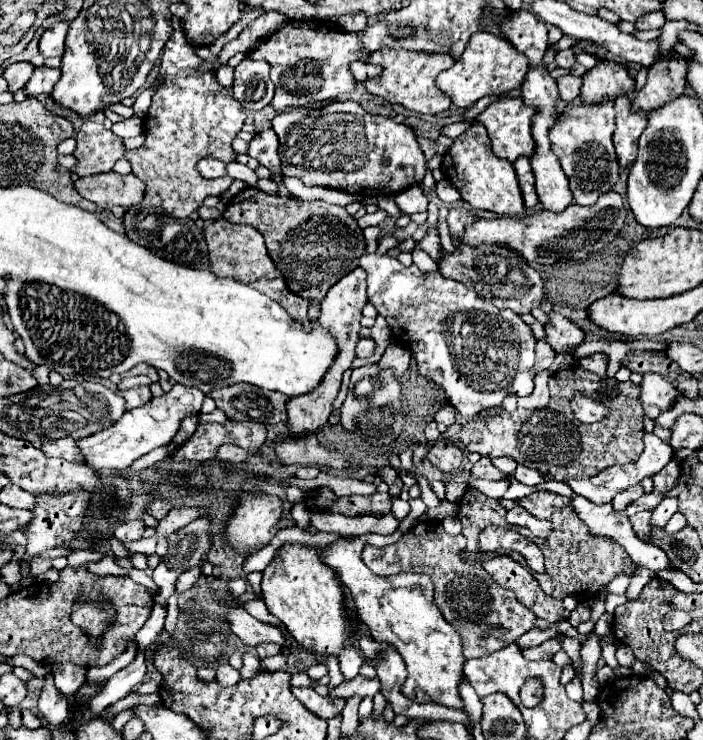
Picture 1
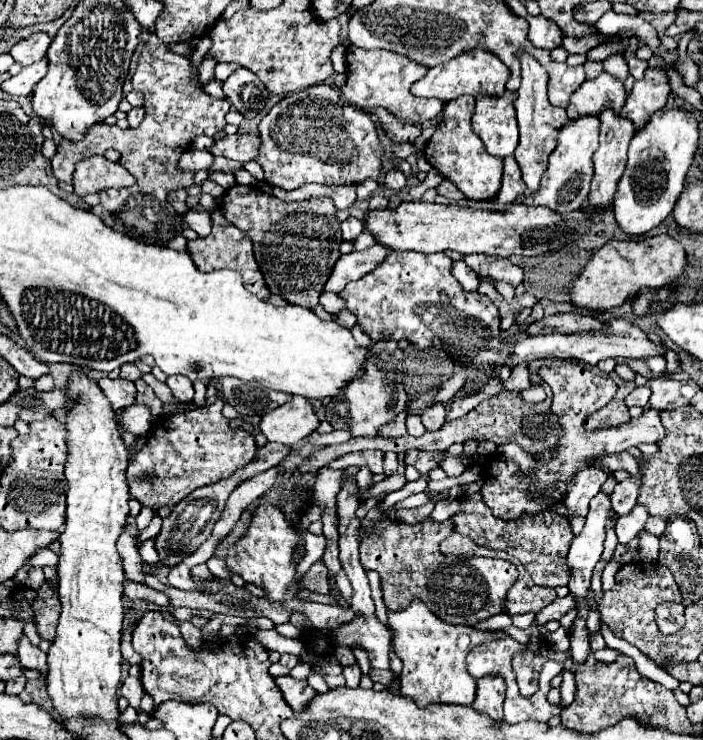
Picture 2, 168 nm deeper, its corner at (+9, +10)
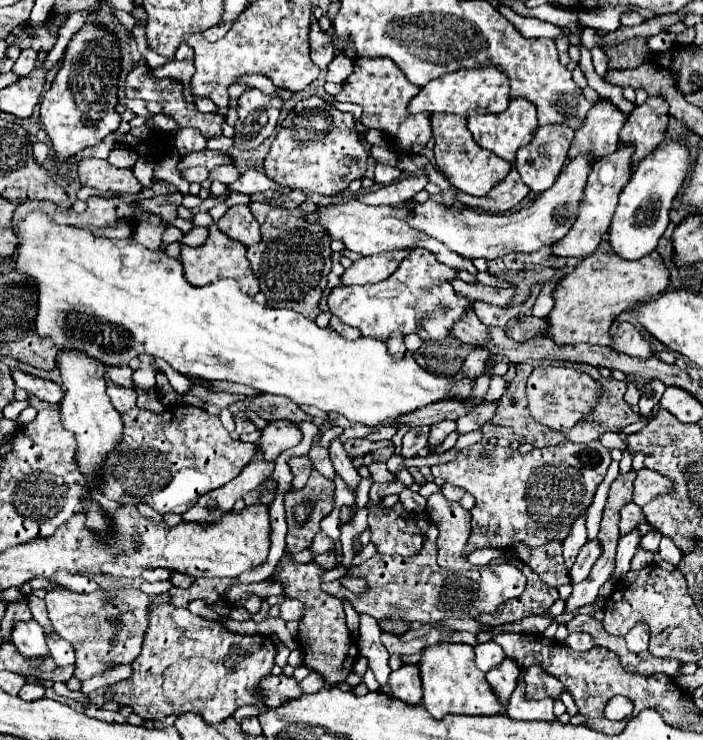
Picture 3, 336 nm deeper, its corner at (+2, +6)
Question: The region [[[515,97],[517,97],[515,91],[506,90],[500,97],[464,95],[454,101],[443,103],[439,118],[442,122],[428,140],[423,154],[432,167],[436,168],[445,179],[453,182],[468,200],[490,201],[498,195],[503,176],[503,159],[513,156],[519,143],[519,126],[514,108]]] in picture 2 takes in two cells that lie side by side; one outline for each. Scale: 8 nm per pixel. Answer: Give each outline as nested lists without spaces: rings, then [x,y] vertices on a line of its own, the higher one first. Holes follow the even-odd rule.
[[[506,90],[500,97],[475,97],[474,112],[471,116],[471,126],[474,133],[482,140],[486,151],[492,156],[505,159],[513,156],[519,143],[519,126],[514,108],[515,91]]]
[[[467,95],[454,101],[443,103],[440,118],[442,122],[428,144],[423,149],[426,160],[436,168],[442,176],[453,182],[468,200],[483,202],[490,201],[498,195],[503,176],[503,159],[492,156],[486,151],[482,140],[471,126],[471,116],[474,112],[475,97]]]

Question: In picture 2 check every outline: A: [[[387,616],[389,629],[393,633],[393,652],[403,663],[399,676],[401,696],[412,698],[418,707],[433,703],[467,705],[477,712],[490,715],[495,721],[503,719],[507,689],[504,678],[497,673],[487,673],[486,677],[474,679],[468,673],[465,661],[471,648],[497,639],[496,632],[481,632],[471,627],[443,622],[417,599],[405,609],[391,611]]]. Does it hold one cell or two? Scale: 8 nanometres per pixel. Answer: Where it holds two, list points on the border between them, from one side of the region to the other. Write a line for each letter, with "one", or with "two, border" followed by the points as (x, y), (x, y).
A: two, border (477, 679), (475, 698), (471, 705)

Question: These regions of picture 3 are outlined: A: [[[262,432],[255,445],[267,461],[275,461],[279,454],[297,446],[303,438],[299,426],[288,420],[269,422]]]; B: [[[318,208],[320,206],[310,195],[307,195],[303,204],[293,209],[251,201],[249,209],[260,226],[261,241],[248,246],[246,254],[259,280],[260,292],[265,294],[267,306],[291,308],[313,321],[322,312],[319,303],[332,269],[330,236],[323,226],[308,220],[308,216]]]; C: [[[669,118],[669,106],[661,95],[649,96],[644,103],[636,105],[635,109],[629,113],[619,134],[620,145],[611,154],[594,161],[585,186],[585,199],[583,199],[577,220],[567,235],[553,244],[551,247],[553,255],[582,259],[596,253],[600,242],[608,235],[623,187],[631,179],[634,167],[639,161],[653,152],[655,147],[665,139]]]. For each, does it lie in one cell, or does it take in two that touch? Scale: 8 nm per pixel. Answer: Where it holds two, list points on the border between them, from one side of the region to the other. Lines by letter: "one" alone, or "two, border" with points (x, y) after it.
A: one
B: one
C: two, border (620, 145), (631, 144), (633, 146), (631, 158), (634, 166)

